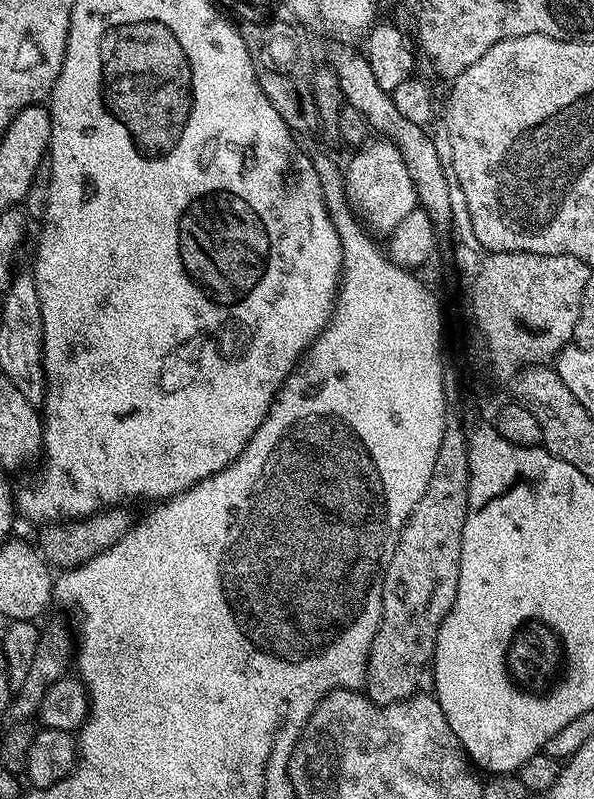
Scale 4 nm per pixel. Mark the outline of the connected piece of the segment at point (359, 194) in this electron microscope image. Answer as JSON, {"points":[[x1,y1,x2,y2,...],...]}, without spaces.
{"points":[[372,138,352,156,352,161,343,169,344,186,359,219,373,232,391,234,398,222,418,207,414,182,402,154,390,141]]}

